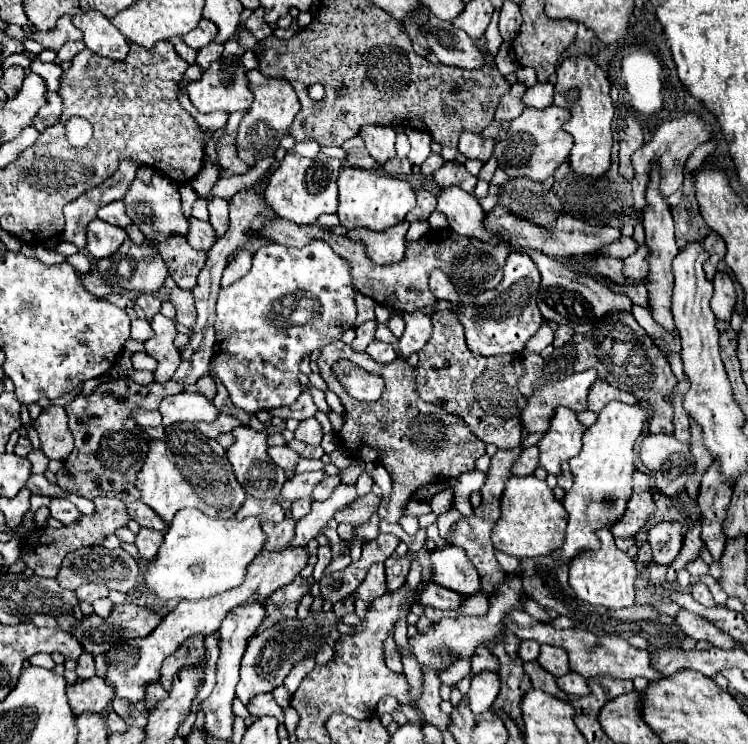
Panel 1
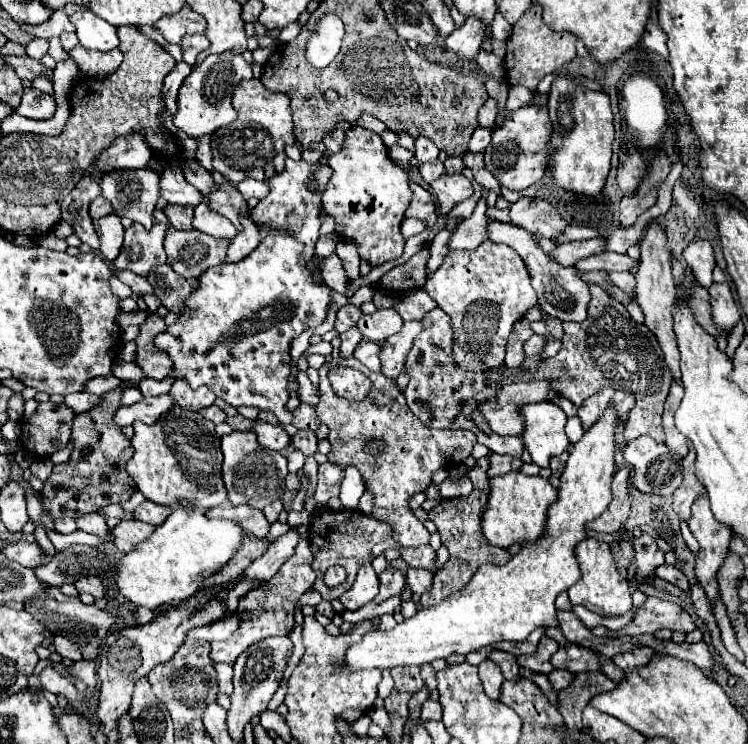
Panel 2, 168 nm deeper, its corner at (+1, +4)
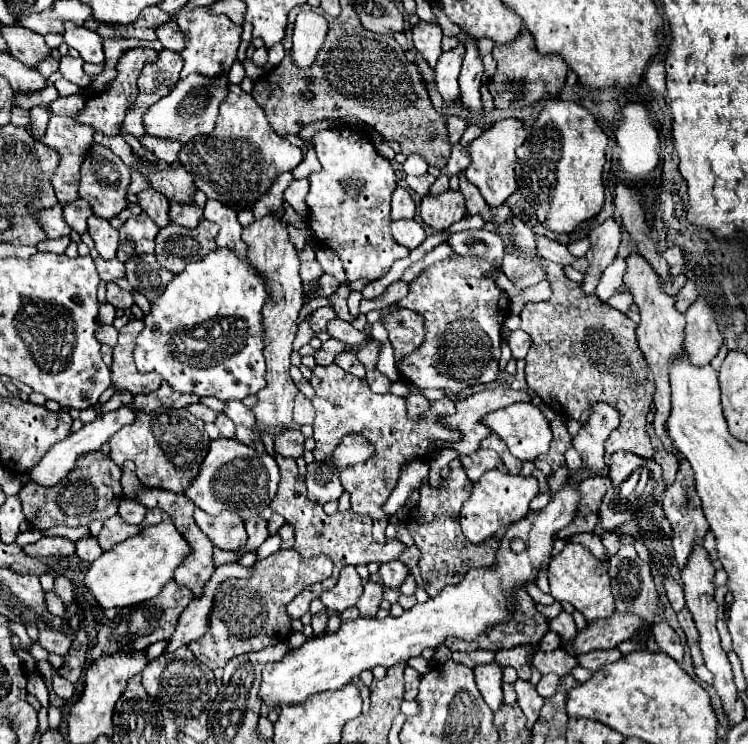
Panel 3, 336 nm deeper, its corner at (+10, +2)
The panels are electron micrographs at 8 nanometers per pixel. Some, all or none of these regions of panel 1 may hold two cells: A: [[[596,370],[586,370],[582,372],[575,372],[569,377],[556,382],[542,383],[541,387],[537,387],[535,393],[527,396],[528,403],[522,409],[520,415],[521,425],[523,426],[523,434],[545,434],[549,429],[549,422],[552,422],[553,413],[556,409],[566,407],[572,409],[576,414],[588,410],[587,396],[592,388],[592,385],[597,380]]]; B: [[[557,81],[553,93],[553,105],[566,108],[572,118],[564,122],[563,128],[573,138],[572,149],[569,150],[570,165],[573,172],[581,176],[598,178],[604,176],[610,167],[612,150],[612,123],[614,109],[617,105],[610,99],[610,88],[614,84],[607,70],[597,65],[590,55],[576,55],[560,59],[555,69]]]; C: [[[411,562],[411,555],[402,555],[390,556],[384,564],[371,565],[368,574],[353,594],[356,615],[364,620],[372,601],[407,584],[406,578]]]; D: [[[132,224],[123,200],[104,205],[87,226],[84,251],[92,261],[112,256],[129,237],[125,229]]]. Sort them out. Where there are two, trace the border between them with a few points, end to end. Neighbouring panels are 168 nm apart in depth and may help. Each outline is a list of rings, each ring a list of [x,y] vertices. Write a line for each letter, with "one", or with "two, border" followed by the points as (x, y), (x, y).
A: one
B: one
C: two, border (384, 564), (384, 579), (388, 591)
D: two, border (97, 218), (120, 226), (124, 230)

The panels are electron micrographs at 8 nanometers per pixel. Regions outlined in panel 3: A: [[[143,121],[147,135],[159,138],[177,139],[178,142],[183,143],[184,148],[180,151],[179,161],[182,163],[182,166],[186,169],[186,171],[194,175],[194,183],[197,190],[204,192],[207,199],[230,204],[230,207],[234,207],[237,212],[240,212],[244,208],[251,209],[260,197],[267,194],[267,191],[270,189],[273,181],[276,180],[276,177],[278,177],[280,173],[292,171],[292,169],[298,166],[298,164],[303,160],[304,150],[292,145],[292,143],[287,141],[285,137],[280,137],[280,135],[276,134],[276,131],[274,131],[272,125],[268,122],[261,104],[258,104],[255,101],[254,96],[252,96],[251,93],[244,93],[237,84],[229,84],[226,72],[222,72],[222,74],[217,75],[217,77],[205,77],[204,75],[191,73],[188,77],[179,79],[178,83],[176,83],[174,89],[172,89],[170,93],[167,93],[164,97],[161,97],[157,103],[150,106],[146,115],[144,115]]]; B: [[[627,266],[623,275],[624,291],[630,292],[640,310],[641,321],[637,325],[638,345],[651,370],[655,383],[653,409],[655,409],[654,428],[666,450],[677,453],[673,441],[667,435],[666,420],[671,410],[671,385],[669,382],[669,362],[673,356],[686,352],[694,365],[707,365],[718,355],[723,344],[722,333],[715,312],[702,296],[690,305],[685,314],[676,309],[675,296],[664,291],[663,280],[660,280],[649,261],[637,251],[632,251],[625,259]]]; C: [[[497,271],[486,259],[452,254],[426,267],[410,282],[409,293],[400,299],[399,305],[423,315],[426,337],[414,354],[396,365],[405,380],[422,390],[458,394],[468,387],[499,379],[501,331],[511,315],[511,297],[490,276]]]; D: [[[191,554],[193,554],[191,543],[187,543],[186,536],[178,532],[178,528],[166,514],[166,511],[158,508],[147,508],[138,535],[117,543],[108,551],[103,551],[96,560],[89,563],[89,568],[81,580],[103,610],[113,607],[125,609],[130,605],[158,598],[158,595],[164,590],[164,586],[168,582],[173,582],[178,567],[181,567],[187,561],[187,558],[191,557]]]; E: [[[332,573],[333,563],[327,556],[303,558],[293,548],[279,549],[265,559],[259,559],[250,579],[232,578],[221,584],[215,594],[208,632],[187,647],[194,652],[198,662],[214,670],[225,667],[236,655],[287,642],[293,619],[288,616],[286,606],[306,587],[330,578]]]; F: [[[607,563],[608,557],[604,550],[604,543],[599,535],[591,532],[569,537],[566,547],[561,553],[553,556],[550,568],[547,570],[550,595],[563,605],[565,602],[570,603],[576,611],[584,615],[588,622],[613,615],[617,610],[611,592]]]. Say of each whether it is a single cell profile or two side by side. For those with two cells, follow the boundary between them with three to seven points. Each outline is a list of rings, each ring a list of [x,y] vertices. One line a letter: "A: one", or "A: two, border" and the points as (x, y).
A: two, border (228, 83), (226, 95), (219, 103), (213, 128), (209, 133), (196, 134), (184, 144)
B: two, border (684, 314), (684, 333), (683, 351)
C: one
D: two, border (169, 519), (155, 523), (141, 528)
E: one
F: two, border (568, 541), (583, 544), (600, 561), (606, 564)

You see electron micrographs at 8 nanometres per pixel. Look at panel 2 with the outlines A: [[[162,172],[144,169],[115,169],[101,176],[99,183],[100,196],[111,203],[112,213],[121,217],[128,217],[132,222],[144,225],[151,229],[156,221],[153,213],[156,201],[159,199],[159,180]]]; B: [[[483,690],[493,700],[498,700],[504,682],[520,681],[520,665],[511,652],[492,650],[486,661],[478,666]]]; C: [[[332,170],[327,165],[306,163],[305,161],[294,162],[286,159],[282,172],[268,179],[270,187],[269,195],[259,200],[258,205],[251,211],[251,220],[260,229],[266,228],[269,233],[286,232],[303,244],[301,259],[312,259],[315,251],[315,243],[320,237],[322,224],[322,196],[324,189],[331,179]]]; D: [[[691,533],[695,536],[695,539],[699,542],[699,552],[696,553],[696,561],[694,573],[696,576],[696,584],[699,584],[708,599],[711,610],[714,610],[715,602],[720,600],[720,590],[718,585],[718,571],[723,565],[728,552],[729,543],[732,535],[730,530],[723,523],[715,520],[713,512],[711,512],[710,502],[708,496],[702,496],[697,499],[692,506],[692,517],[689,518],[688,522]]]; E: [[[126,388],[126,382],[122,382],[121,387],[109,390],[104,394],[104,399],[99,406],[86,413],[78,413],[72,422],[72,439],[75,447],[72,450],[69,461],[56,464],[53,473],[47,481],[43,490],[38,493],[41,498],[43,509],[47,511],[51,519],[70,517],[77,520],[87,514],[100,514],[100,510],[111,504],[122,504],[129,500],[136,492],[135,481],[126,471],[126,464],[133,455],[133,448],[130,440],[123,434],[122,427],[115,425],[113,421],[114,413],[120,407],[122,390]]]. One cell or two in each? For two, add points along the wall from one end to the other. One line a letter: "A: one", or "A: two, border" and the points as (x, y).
A: one
B: two, border (487, 658), (490, 658), (498, 666), (506, 681)
C: one
D: one
E: one

